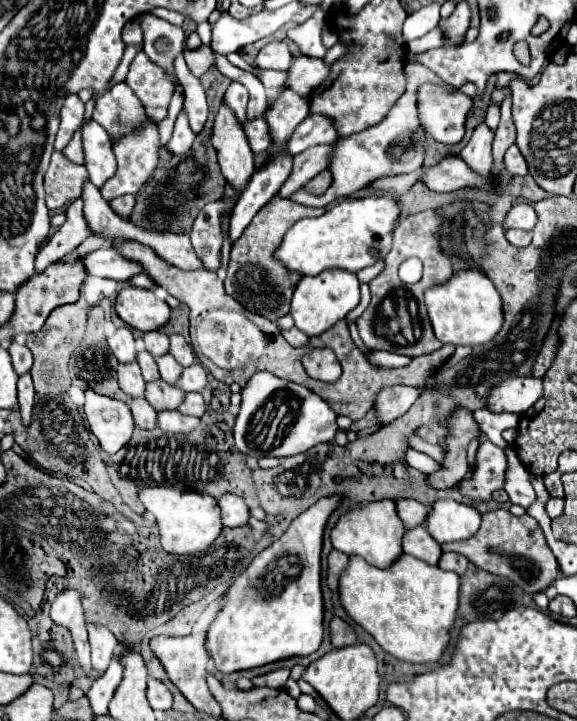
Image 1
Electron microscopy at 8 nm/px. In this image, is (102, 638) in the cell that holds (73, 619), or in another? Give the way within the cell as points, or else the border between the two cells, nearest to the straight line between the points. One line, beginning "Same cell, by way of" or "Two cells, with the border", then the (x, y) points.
Two cells, with the border (87, 623), (86, 629), (88, 630), (88, 639), (90, 642), (90, 657), (94, 669)

